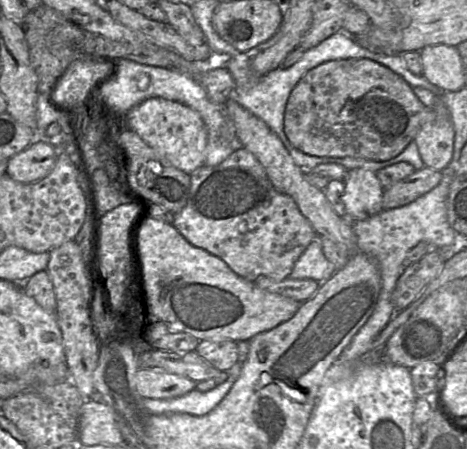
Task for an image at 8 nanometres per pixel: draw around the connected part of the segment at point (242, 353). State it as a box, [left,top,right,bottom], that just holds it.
[142,341,249,416]

